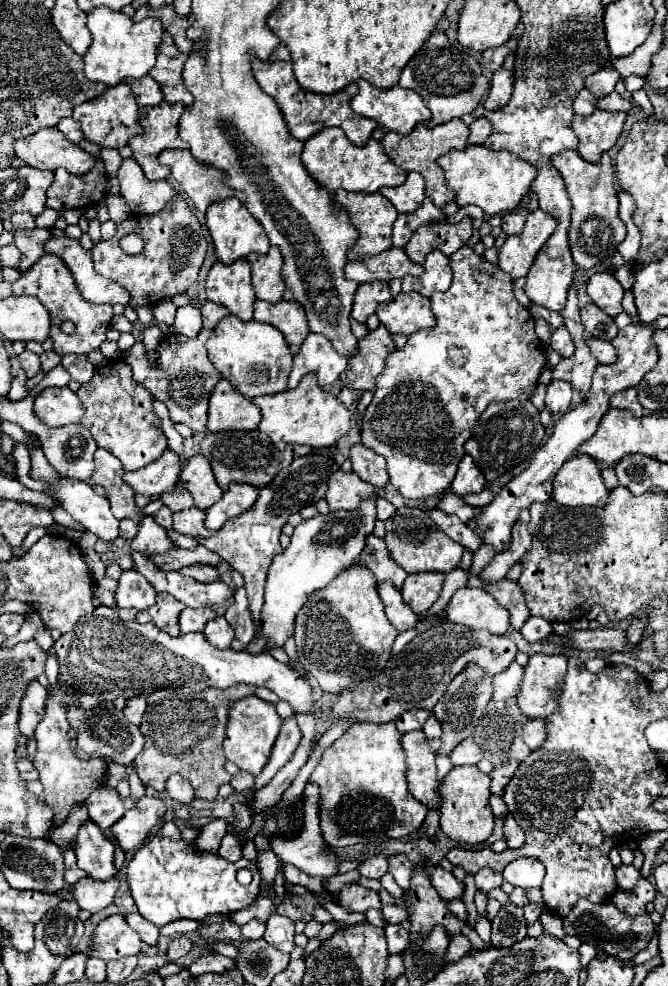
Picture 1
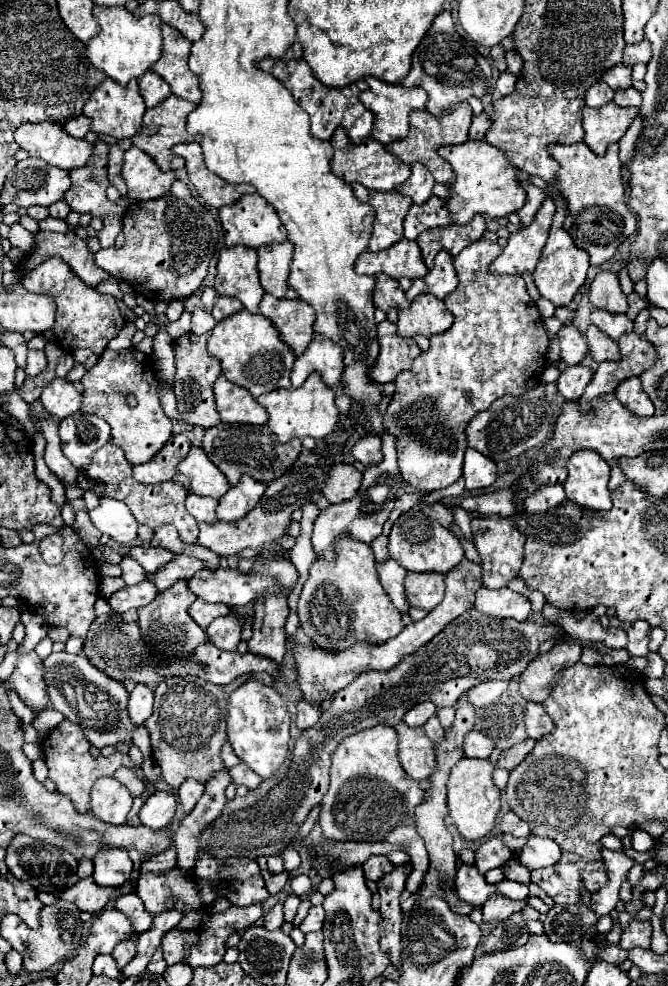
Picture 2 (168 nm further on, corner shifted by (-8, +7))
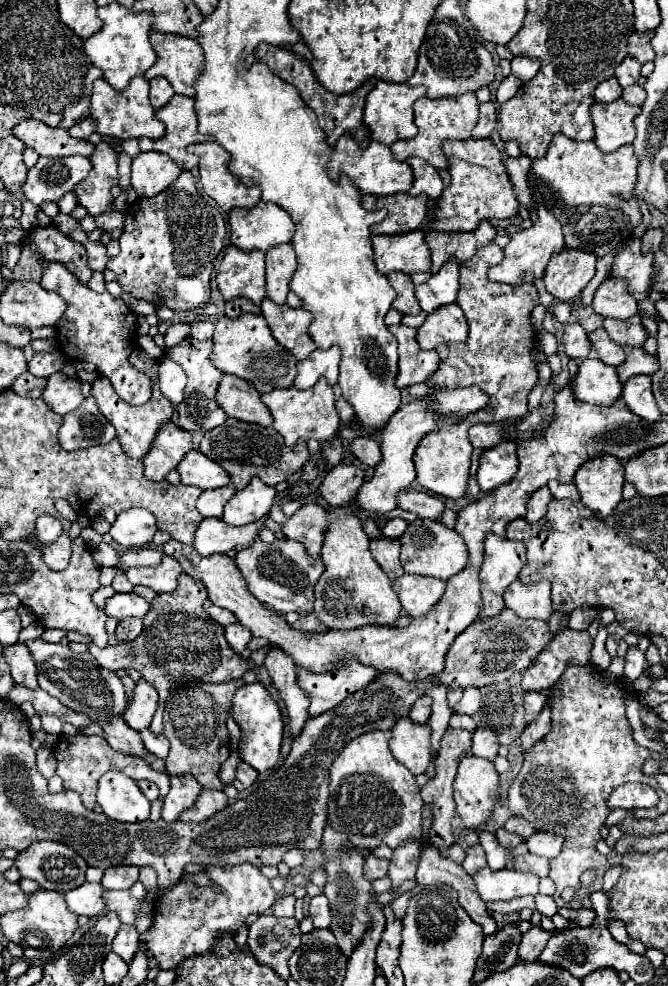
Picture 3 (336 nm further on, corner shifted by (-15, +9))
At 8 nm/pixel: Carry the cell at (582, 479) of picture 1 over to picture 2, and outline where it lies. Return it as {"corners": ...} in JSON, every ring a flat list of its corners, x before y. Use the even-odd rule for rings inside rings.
{"corners":[[581,450,575,452,567,460,567,480,565,480,565,492,567,498,587,510,595,512,607,512,611,504,609,496,609,464,593,450]]}

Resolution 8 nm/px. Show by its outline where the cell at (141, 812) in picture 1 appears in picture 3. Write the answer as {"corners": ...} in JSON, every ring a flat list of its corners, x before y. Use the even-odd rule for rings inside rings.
{"corners":[[172,776,170,792,164,798,162,820,168,824,176,822,178,816,196,802,200,788,202,786,196,780,192,780,192,776]]}

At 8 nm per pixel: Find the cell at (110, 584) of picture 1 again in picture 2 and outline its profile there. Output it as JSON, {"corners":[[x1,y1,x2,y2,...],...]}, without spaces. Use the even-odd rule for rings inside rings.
{"corners":[[101,578,101,594,105,598,109,598,113,592,121,590,125,586,123,578]]}

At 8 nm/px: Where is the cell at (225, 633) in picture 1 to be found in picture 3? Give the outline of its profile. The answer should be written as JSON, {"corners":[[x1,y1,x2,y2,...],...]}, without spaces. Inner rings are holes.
{"corners":[[234,622,234,624,226,626,226,640,228,640,230,648,232,648,236,654,242,654,242,652,246,650,246,646,248,646,250,638,252,638,250,630,248,630,248,628,244,628,242,624]]}

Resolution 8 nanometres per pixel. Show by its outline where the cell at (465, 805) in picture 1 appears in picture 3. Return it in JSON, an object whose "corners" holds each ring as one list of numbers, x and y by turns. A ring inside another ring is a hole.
{"corners":[[464,756,464,760,460,760,458,774,454,780,454,802,458,816,470,830,478,830,492,816,494,806,500,802,500,778,490,760,478,756]]}

